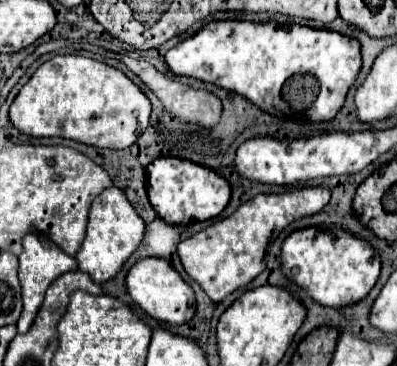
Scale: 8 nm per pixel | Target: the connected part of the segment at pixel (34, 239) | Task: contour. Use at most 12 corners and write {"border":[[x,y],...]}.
{"border":[[38,233],[22,243],[18,333],[32,327],[56,277],[78,267]]}

